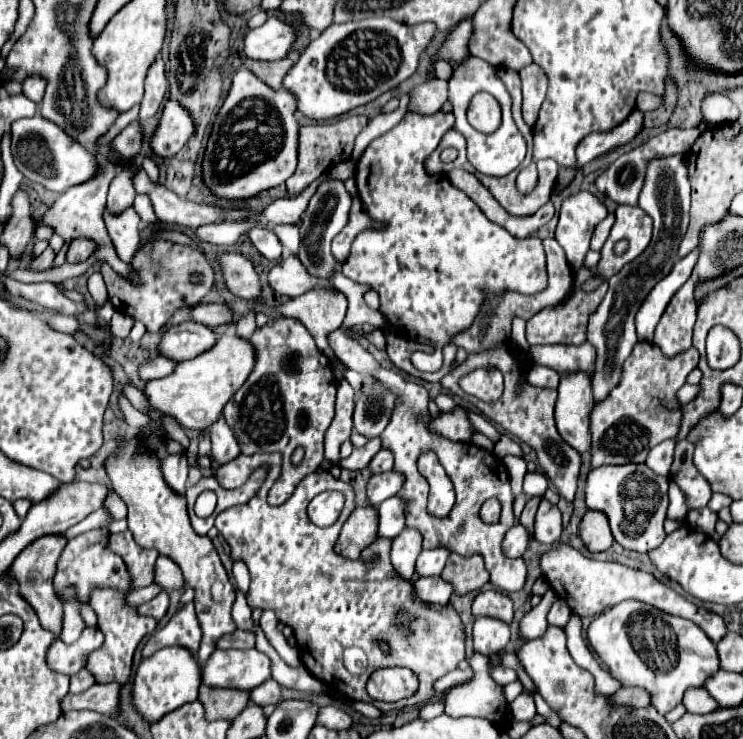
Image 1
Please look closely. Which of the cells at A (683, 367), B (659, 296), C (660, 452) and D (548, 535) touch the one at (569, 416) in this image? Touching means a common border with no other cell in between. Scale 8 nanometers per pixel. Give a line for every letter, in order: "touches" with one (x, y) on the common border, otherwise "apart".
A: touches (589, 427)
B: apart
C: apart
D: apart

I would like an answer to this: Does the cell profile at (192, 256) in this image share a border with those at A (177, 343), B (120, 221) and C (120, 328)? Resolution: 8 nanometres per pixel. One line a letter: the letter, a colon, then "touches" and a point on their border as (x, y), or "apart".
A: touches (181, 308)
B: touches (135, 253)
C: touches (125, 314)

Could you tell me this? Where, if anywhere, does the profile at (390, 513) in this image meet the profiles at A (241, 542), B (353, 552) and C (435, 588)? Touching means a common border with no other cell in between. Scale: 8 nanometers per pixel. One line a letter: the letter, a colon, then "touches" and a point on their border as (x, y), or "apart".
A: touches (385, 537)
B: touches (378, 522)
C: apart

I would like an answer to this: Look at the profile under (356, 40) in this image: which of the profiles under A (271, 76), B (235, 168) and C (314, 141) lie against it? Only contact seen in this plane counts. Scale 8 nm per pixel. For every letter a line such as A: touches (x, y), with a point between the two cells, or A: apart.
A: touches (285, 75)
B: touches (295, 98)
C: touches (323, 121)

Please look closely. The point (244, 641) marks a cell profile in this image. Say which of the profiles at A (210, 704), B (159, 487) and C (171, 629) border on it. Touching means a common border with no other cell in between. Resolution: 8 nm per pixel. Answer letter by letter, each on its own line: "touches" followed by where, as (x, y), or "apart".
A: apart
B: touches (222, 636)
C: apart

